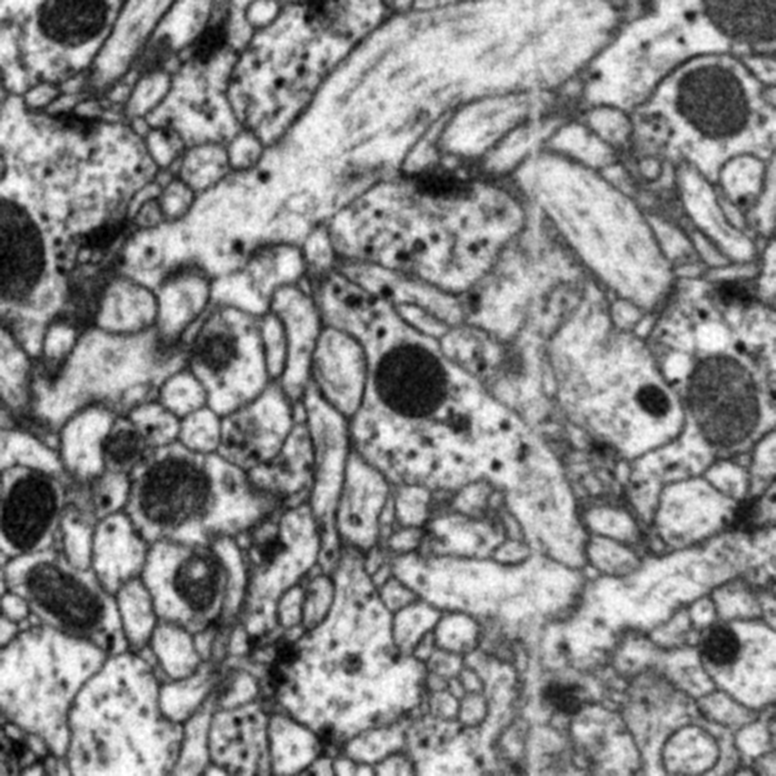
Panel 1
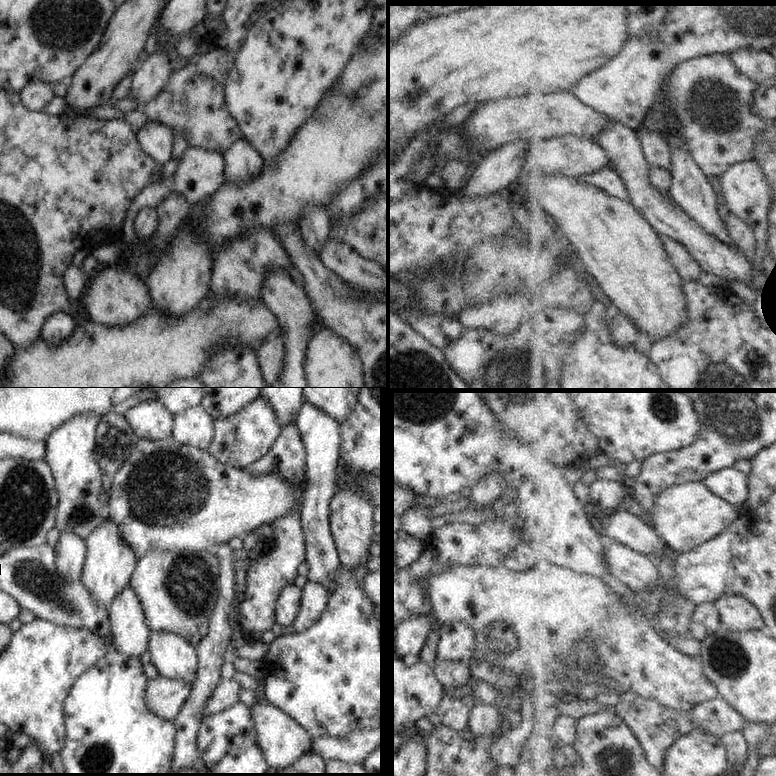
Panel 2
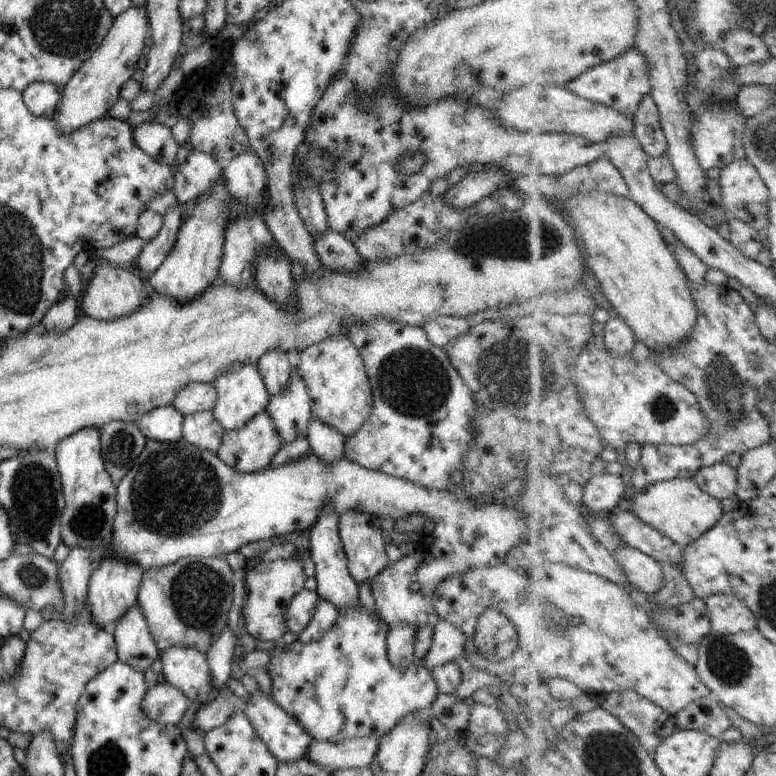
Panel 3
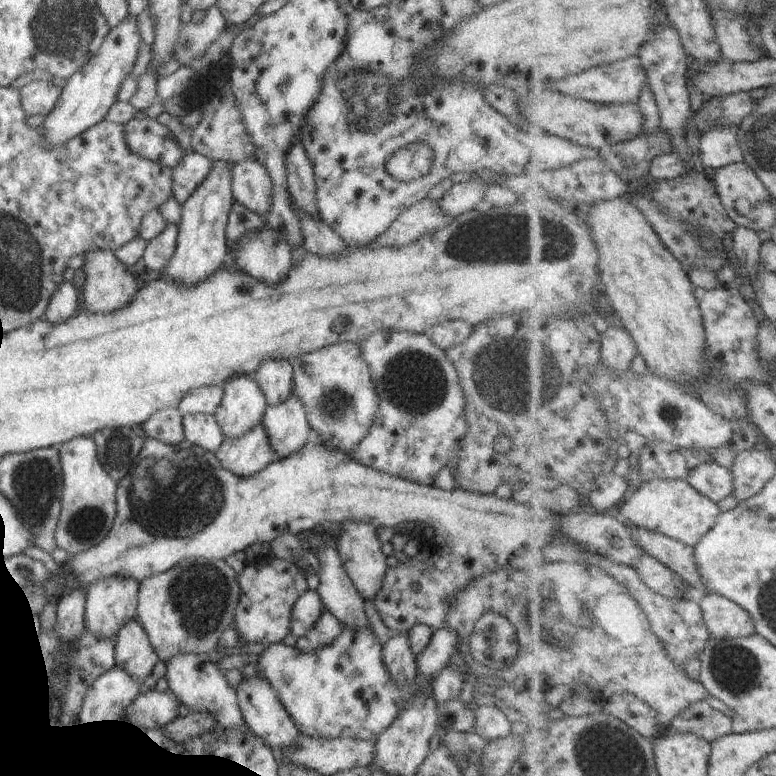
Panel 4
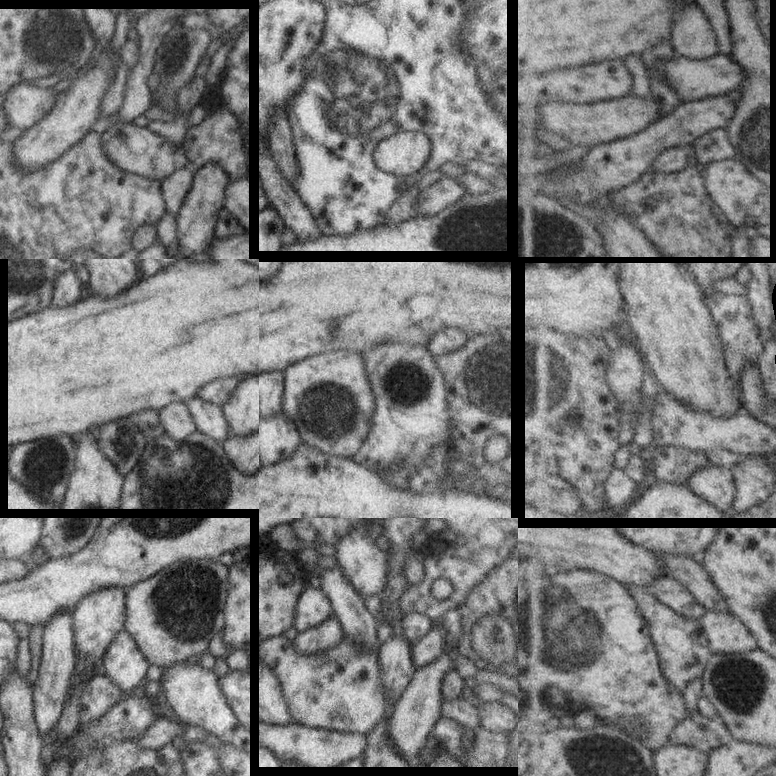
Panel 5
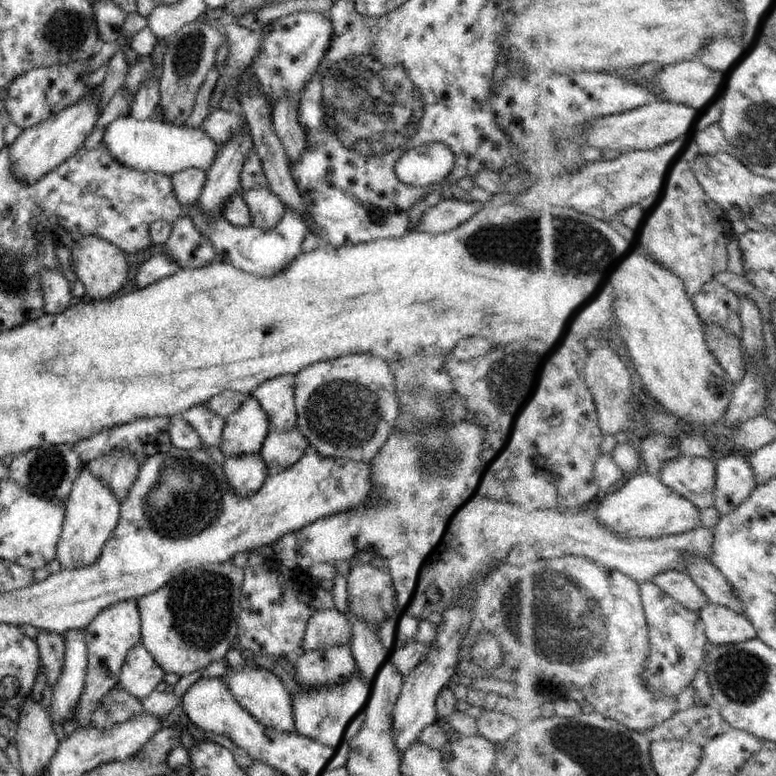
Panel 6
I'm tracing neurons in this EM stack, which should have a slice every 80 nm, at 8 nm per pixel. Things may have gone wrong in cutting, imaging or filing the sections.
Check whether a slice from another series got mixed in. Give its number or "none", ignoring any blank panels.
none

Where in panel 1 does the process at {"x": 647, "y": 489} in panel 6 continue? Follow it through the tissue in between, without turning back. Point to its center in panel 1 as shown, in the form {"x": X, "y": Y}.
{"x": 692, "y": 510}

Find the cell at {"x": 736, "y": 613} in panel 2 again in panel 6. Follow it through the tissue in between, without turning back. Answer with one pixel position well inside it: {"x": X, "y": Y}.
{"x": 723, "y": 625}

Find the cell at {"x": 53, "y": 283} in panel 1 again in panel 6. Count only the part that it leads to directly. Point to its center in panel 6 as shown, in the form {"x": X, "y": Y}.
{"x": 91, "y": 194}

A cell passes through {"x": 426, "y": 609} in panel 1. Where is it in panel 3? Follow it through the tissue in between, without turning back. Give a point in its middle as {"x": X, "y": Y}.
{"x": 400, "y": 641}

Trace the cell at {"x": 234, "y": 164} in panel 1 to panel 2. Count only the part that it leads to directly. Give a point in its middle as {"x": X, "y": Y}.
{"x": 242, "y": 163}

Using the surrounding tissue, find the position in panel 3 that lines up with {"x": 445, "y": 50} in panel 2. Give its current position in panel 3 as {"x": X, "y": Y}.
{"x": 444, "y": 45}

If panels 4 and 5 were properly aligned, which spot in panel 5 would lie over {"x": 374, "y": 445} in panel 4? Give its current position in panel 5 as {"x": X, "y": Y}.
{"x": 367, "y": 448}

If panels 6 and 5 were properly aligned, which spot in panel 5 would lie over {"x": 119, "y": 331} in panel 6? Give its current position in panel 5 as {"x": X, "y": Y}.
{"x": 122, "y": 320}

